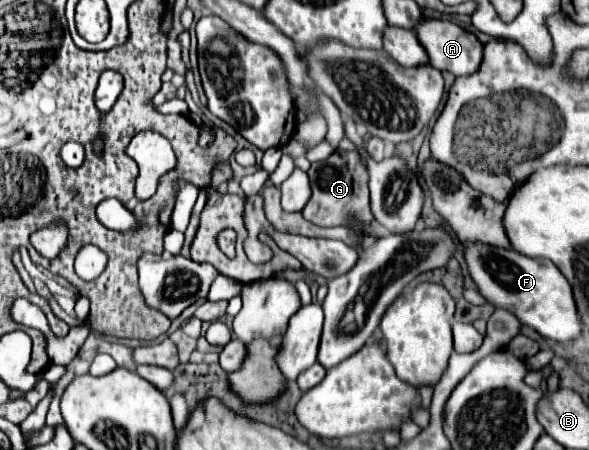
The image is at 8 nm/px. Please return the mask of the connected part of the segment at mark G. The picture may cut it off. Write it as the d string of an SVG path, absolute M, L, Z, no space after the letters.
M335 151L329 159L313 163L307 171L311 179L311 199L303 209L303 217L321 227L351 225L351 223L371 223L373 213L369 209L369 187L367 169L355 151Z

